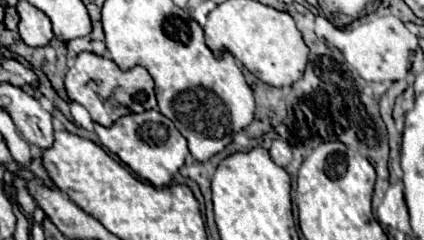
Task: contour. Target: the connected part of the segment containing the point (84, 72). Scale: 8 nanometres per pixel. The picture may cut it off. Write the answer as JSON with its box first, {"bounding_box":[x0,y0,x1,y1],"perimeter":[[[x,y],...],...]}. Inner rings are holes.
{"bounding_box":[66,51,158,127],"perimeter":[[[82,51],[76,57],[76,63],[66,75],[66,91],[72,101],[84,105],[92,119],[104,127],[110,127],[122,115],[158,109],[154,95],[154,79],[144,67],[136,65],[128,71],[120,71],[120,67],[112,59],[100,57],[90,51]]]}

